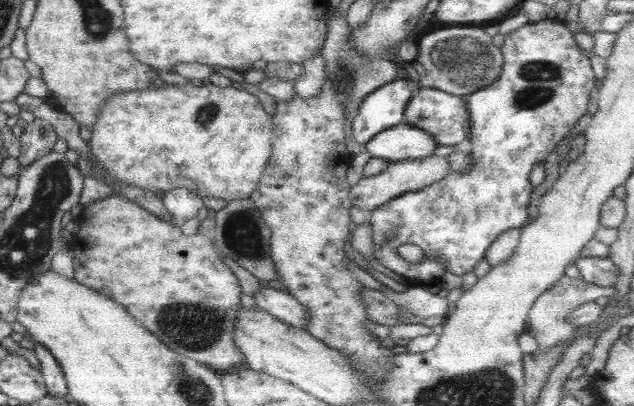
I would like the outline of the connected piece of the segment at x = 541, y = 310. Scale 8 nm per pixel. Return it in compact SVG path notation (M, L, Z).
M566 276L558 279L551 287L539 294L528 311L526 326L526 332L536 339L537 350L555 348L555 346L563 344L564 340L573 338L579 327L571 325L567 321L568 314L575 310L578 305L592 302L600 296L606 296L611 300L615 298L614 289L612 287L597 287L580 278L574 279Z

